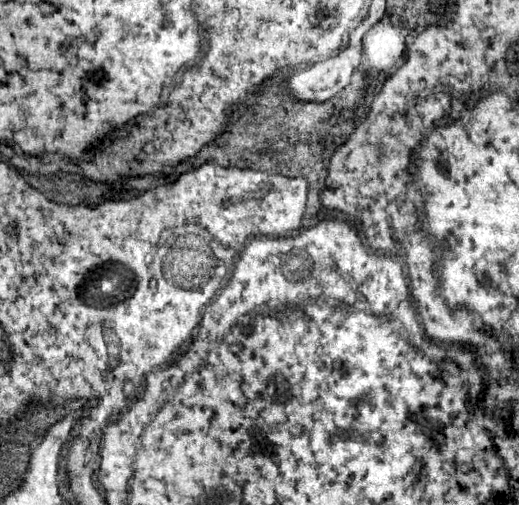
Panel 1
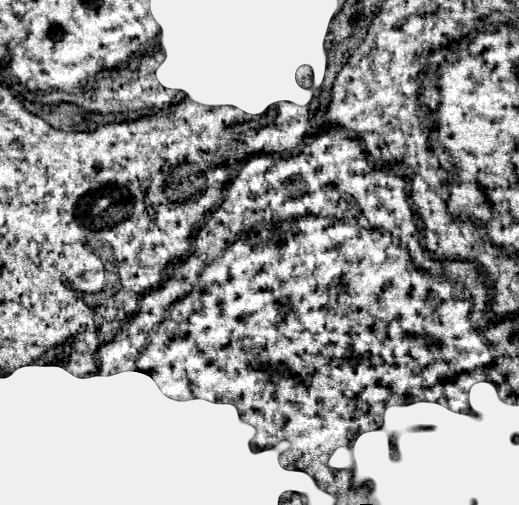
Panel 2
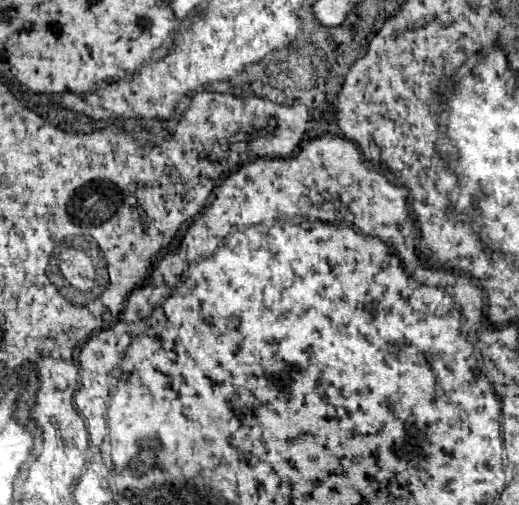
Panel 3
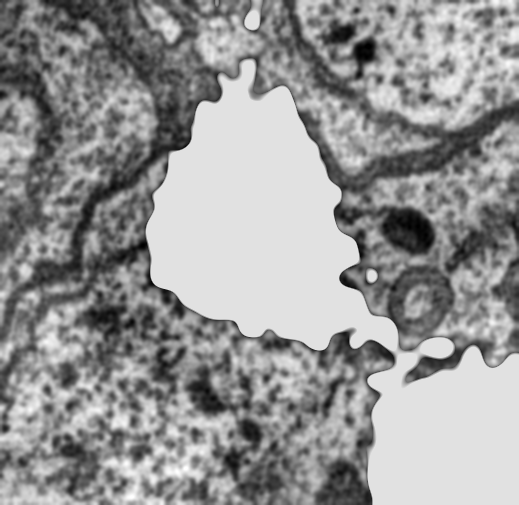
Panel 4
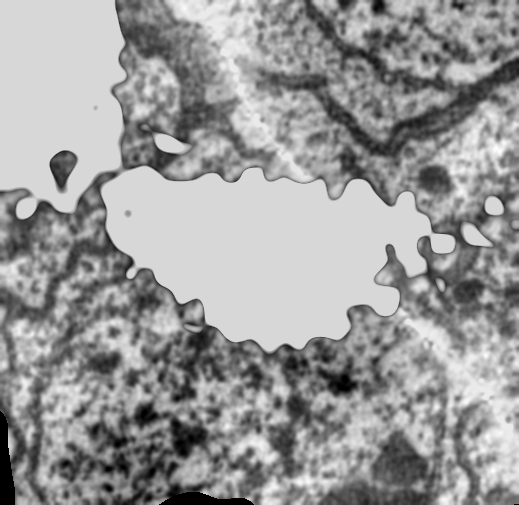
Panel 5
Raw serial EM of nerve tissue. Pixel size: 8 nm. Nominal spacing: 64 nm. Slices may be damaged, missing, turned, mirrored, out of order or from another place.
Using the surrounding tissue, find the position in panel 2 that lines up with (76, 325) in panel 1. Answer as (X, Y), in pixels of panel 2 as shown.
(75, 248)

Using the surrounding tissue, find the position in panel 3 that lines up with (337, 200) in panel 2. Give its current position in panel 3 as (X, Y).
(329, 208)

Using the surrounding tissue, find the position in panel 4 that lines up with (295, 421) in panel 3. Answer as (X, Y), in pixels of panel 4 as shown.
(196, 442)

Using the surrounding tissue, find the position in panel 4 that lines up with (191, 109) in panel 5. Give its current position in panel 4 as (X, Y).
(159, 126)

